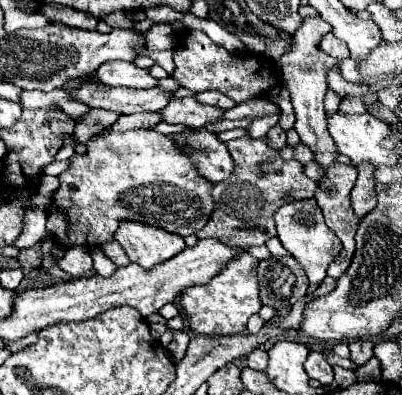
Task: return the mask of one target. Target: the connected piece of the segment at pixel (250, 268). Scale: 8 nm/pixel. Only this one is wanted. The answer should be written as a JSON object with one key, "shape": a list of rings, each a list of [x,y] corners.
{"shape":[[[240,253],[234,261],[226,265],[226,269],[216,275],[210,283],[184,289],[180,293],[178,303],[186,317],[186,323],[196,335],[238,335],[246,331],[246,323],[252,315],[256,315],[262,307],[260,289],[256,277],[258,261],[250,253]]]}

